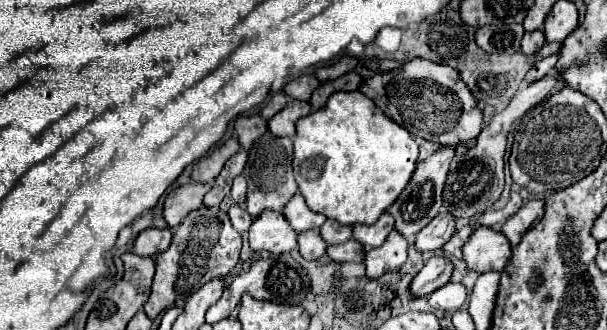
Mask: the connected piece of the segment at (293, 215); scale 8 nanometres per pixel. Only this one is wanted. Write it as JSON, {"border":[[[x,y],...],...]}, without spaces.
{"border":[[[297,192],[293,196],[291,202],[285,204],[283,208],[283,216],[287,218],[287,222],[291,224],[291,228],[299,234],[299,232],[305,232],[305,230],[317,230],[323,226],[323,222],[327,220],[323,214],[317,214],[313,212],[307,202],[303,200],[303,196]]]}

